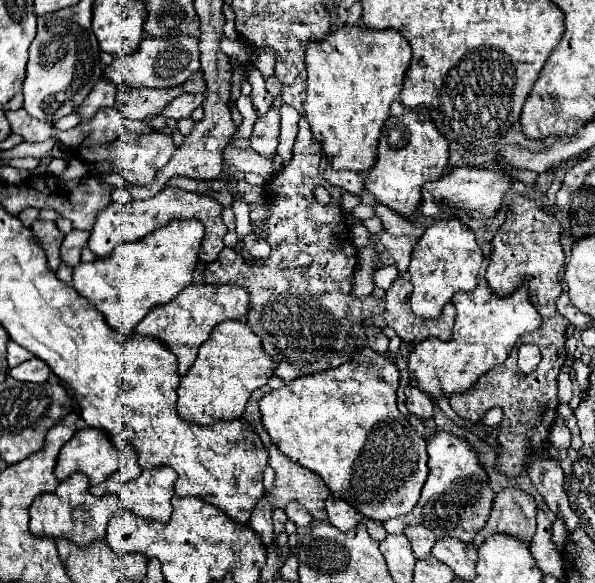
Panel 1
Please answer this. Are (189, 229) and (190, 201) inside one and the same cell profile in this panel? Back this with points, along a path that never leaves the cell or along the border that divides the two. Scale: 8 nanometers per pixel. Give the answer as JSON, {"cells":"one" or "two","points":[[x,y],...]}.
{"cells":"two","points":[[150,234],[157,230],[157,228],[166,226],[172,219],[196,218],[201,220],[204,227],[206,227],[206,235],[199,252],[200,261]]}

